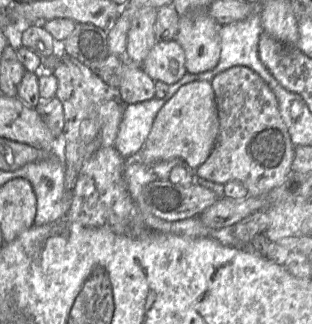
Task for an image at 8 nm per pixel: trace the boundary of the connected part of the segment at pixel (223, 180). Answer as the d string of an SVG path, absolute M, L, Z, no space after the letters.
M246 66L230 67L216 75L211 83L219 131L210 155L195 170L196 176L220 185L239 180L252 196L278 187L292 171L295 146L280 115L275 94L256 72Z

